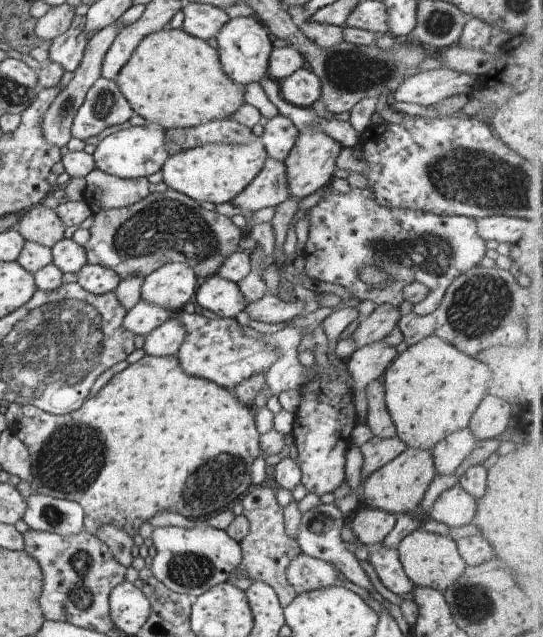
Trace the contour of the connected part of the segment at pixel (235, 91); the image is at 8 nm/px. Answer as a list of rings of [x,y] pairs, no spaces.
[[[167,27],[157,33],[146,35],[120,69],[115,82],[132,110],[138,116],[142,116],[148,124],[156,125],[163,130],[196,127],[208,121],[229,119],[230,115],[245,103],[244,87],[234,84],[234,81],[222,71],[219,52],[210,47],[207,41],[193,37],[180,28]]]

